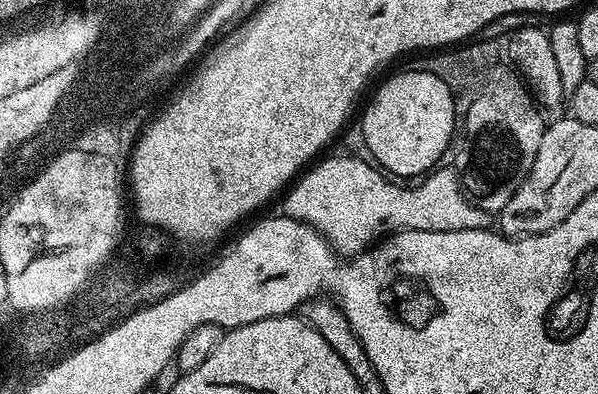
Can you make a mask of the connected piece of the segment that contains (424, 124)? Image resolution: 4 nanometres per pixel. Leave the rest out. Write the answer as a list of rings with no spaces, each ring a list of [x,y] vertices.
[[[421,68],[392,75],[375,92],[374,99],[361,111],[360,116],[366,119],[366,137],[370,146],[386,162],[388,172],[414,180],[433,171],[441,163],[438,161],[442,153],[451,149],[450,137],[456,134],[454,100],[456,94],[444,81]]]

